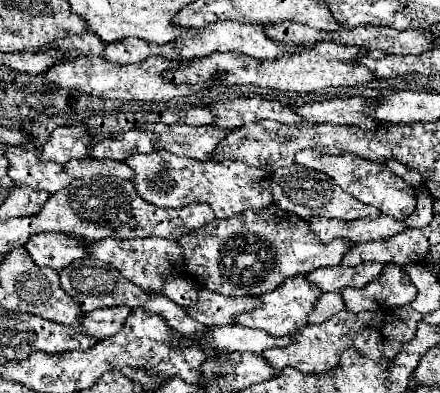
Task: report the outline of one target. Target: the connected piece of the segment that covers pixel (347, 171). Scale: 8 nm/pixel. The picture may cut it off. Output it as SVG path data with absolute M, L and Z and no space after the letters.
M302 149L296 155L296 163L330 175L346 193L350 193L352 197L360 199L366 205L372 205L372 207L380 209L382 215L388 215L388 217L394 217L394 219L406 219L416 209L416 191L414 191L414 187L410 187L406 181L402 181L398 175L394 175L386 165L364 161L362 157L352 155L352 153L334 157L334 155L314 151L314 149Z

